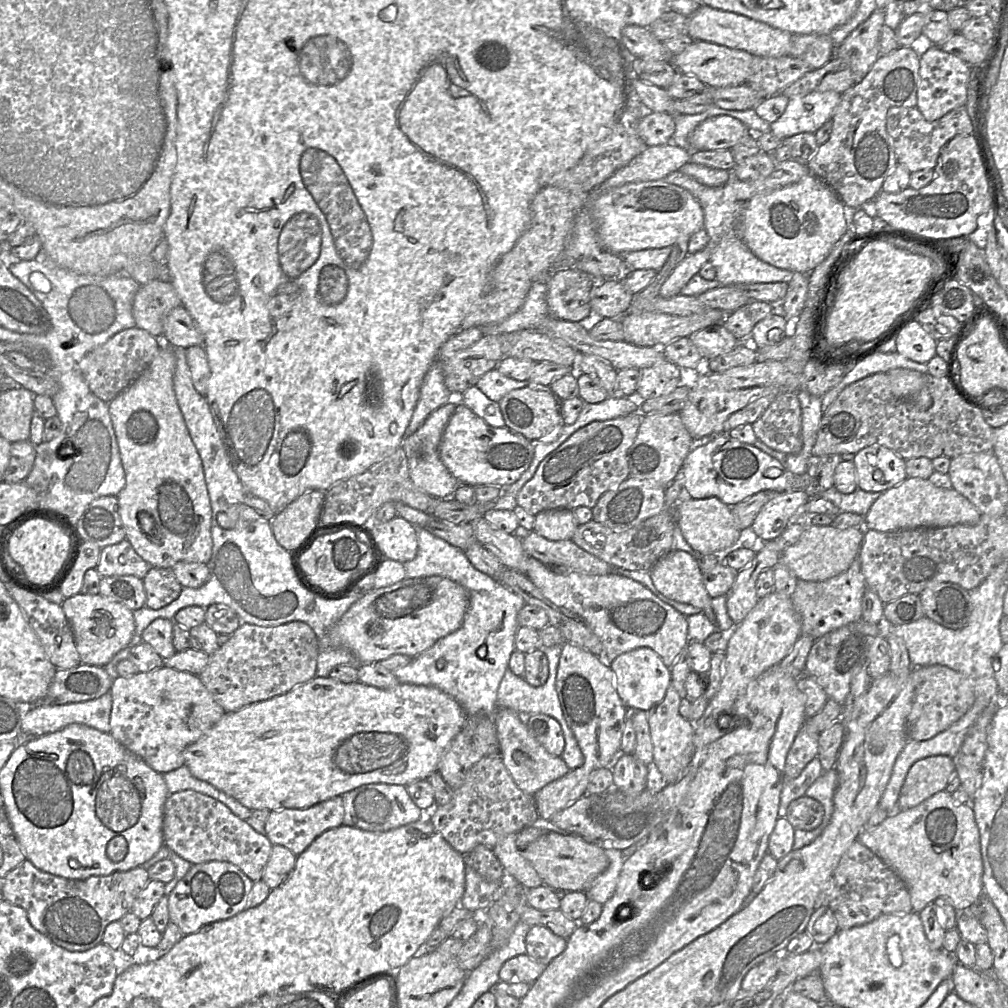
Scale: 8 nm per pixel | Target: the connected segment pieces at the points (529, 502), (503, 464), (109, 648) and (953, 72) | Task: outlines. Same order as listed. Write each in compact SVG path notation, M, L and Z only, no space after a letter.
M640 411L624 417L594 421L574 432L539 464L534 476L517 495L517 505L529 514L552 509L592 509L607 491L616 489L629 476L627 455L632 446L643 414Z
M458 404L450 417L439 445L439 457L460 484L472 487L497 485L507 487L515 483L529 468L534 456L534 442L507 427L488 425L464 404Z
M76 594L66 598L61 607L73 632L82 664L103 667L127 646L135 631L133 611L98 594Z
M931 45L920 56L917 108L924 118L935 121L953 109L964 106L968 94L968 80L971 66L959 57L943 51L938 45Z

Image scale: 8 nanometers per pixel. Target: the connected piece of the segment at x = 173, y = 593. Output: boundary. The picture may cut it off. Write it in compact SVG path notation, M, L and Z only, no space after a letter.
M151 567L142 581L146 595L145 606L151 609L168 605L179 596L183 588L168 568Z

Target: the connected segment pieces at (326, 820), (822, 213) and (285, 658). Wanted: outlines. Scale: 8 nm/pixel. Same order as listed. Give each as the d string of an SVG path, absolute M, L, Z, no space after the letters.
M340 795L309 808L286 808L270 811L264 823L265 835L273 845L282 845L297 856L323 832L342 825L343 818L344 802Z
M812 173L782 189L752 197L743 205L738 222L738 235L755 256L777 268L800 273L810 273L822 263L846 231L843 202Z
M292 621L275 627L241 623L229 640L210 655L206 667L198 675L214 700L225 710L234 712L252 703L282 695L316 676L319 641L304 622Z

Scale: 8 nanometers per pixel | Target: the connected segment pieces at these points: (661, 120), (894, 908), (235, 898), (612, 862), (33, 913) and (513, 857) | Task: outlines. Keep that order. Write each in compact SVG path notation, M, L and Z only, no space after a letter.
M645 111L637 123L637 131L648 147L667 144L675 132L674 116L665 112Z
M859 840L842 855L838 866L819 893L815 908L828 906L839 929L849 929L872 922L883 914L913 912L910 894L903 880Z
M226 861L194 864L168 896L170 921L178 925L184 935L202 927L229 919L248 908L253 881L236 865Z
M605 849L605 854L609 859L609 866L585 891L590 900L601 904L613 896L625 861L622 852L618 849Z
M25 859L9 871L4 880L3 899L22 907L27 912L29 922L37 931L66 950L81 952L100 944L107 925L113 921L119 921L128 912L131 912L135 899L150 878L147 869L139 866L107 876L91 876L85 880L73 880L41 871Z
M515 833L510 834L492 848L506 875L512 876L528 889L544 885L531 863L522 855L516 839Z

